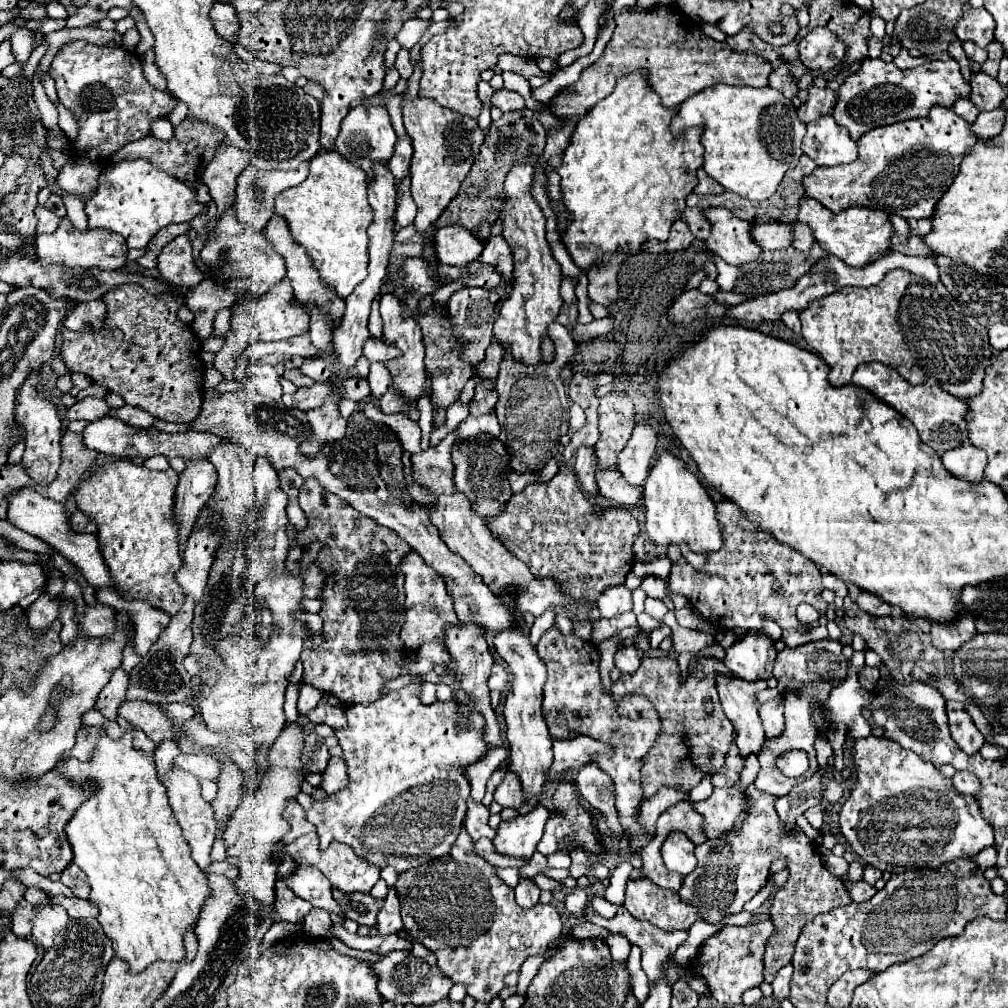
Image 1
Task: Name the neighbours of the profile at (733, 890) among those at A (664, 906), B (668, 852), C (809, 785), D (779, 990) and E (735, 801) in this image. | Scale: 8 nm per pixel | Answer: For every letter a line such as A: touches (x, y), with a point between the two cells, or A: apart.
A: touches (691, 903)
B: touches (696, 861)
C: touches (778, 815)
D: touches (778, 971)
E: touches (739, 823)

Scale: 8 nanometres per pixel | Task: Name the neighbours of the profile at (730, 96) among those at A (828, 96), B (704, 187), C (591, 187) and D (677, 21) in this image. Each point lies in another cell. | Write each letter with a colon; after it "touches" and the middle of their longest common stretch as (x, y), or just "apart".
A: touches (799, 117)
B: touches (713, 179)
C: touches (685, 129)
D: touches (725, 84)

